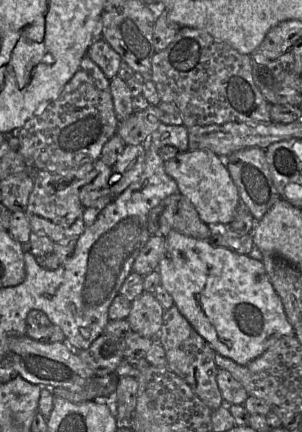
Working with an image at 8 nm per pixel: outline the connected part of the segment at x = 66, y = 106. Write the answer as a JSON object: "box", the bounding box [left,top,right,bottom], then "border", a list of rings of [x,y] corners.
{"box":[17,56,119,173],"border":[[[85,56],[81,60],[79,69],[63,87],[57,99],[50,102],[43,113],[29,119],[18,131],[17,138],[20,142],[18,153],[24,158],[29,169],[59,173],[100,159],[103,146],[117,134],[119,126],[114,111],[110,81],[89,57]]]}

